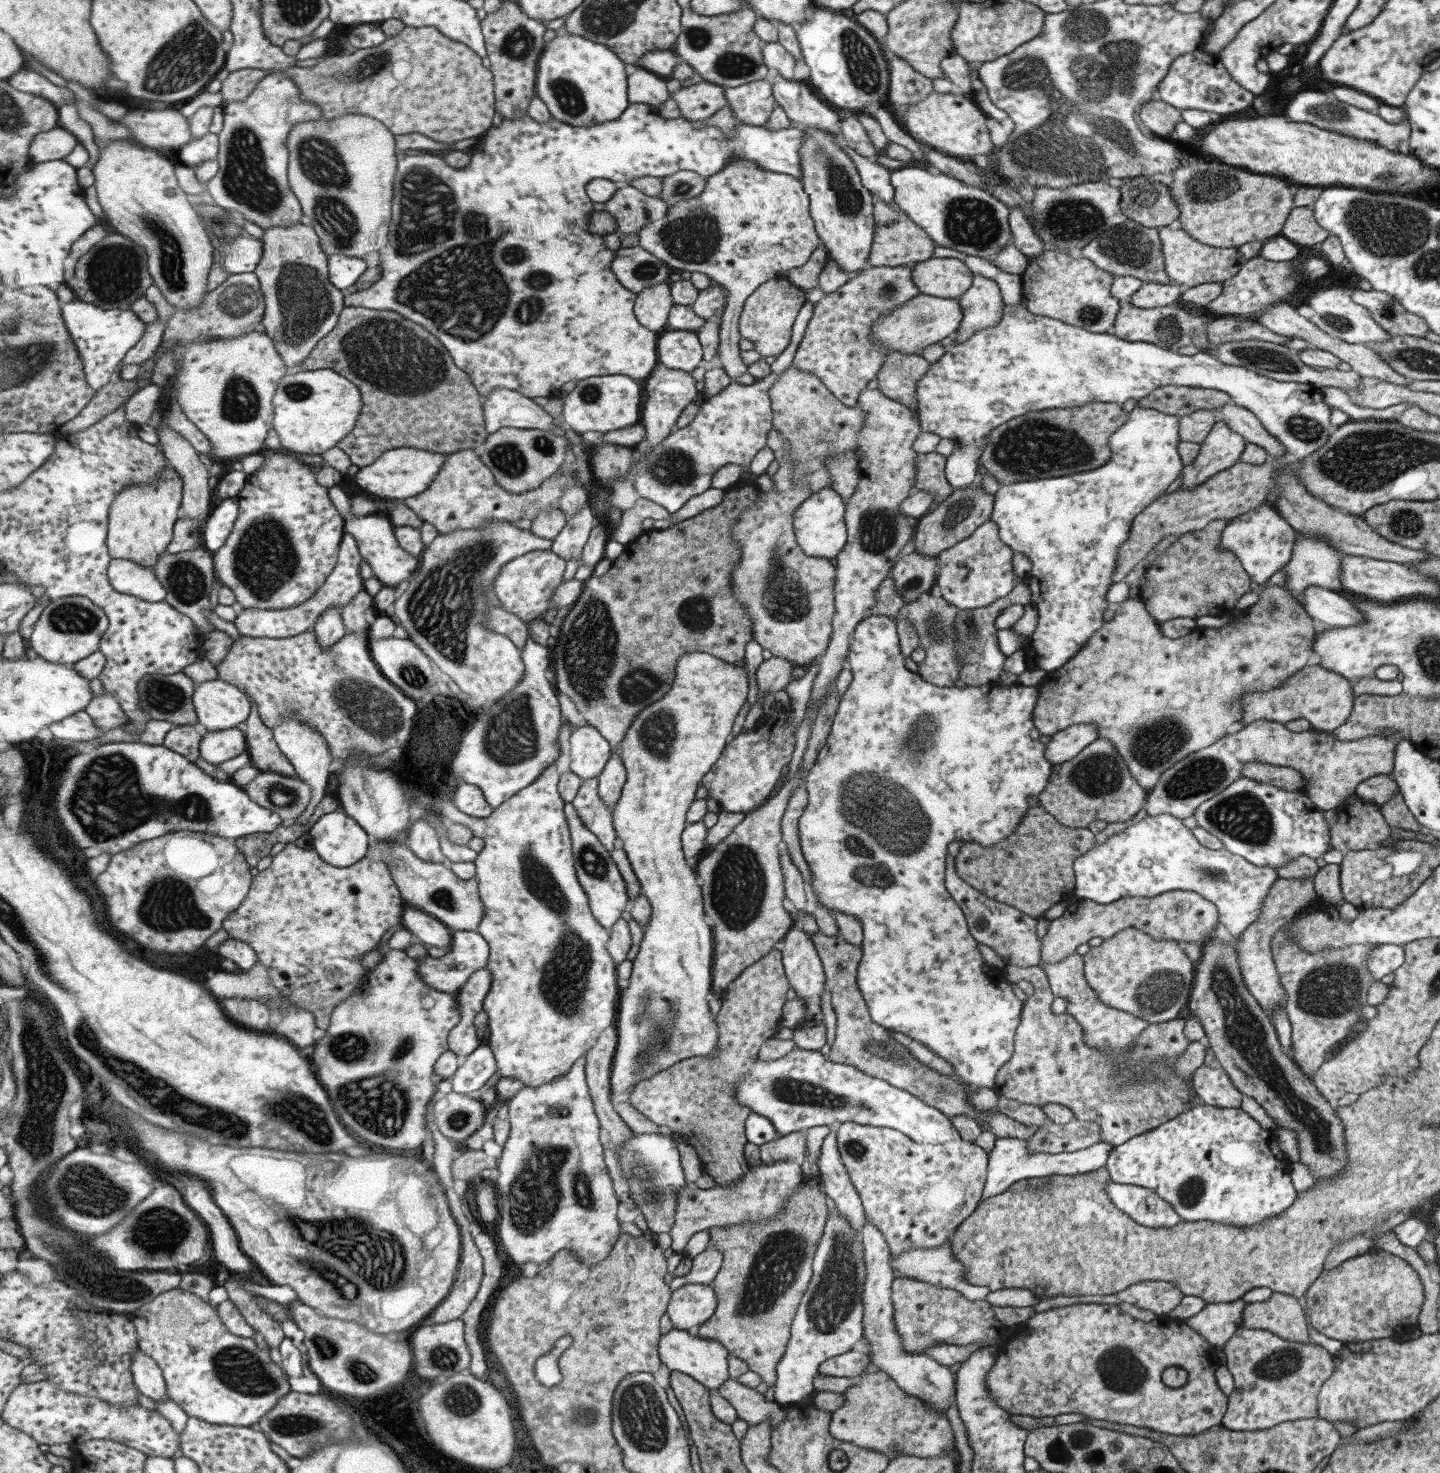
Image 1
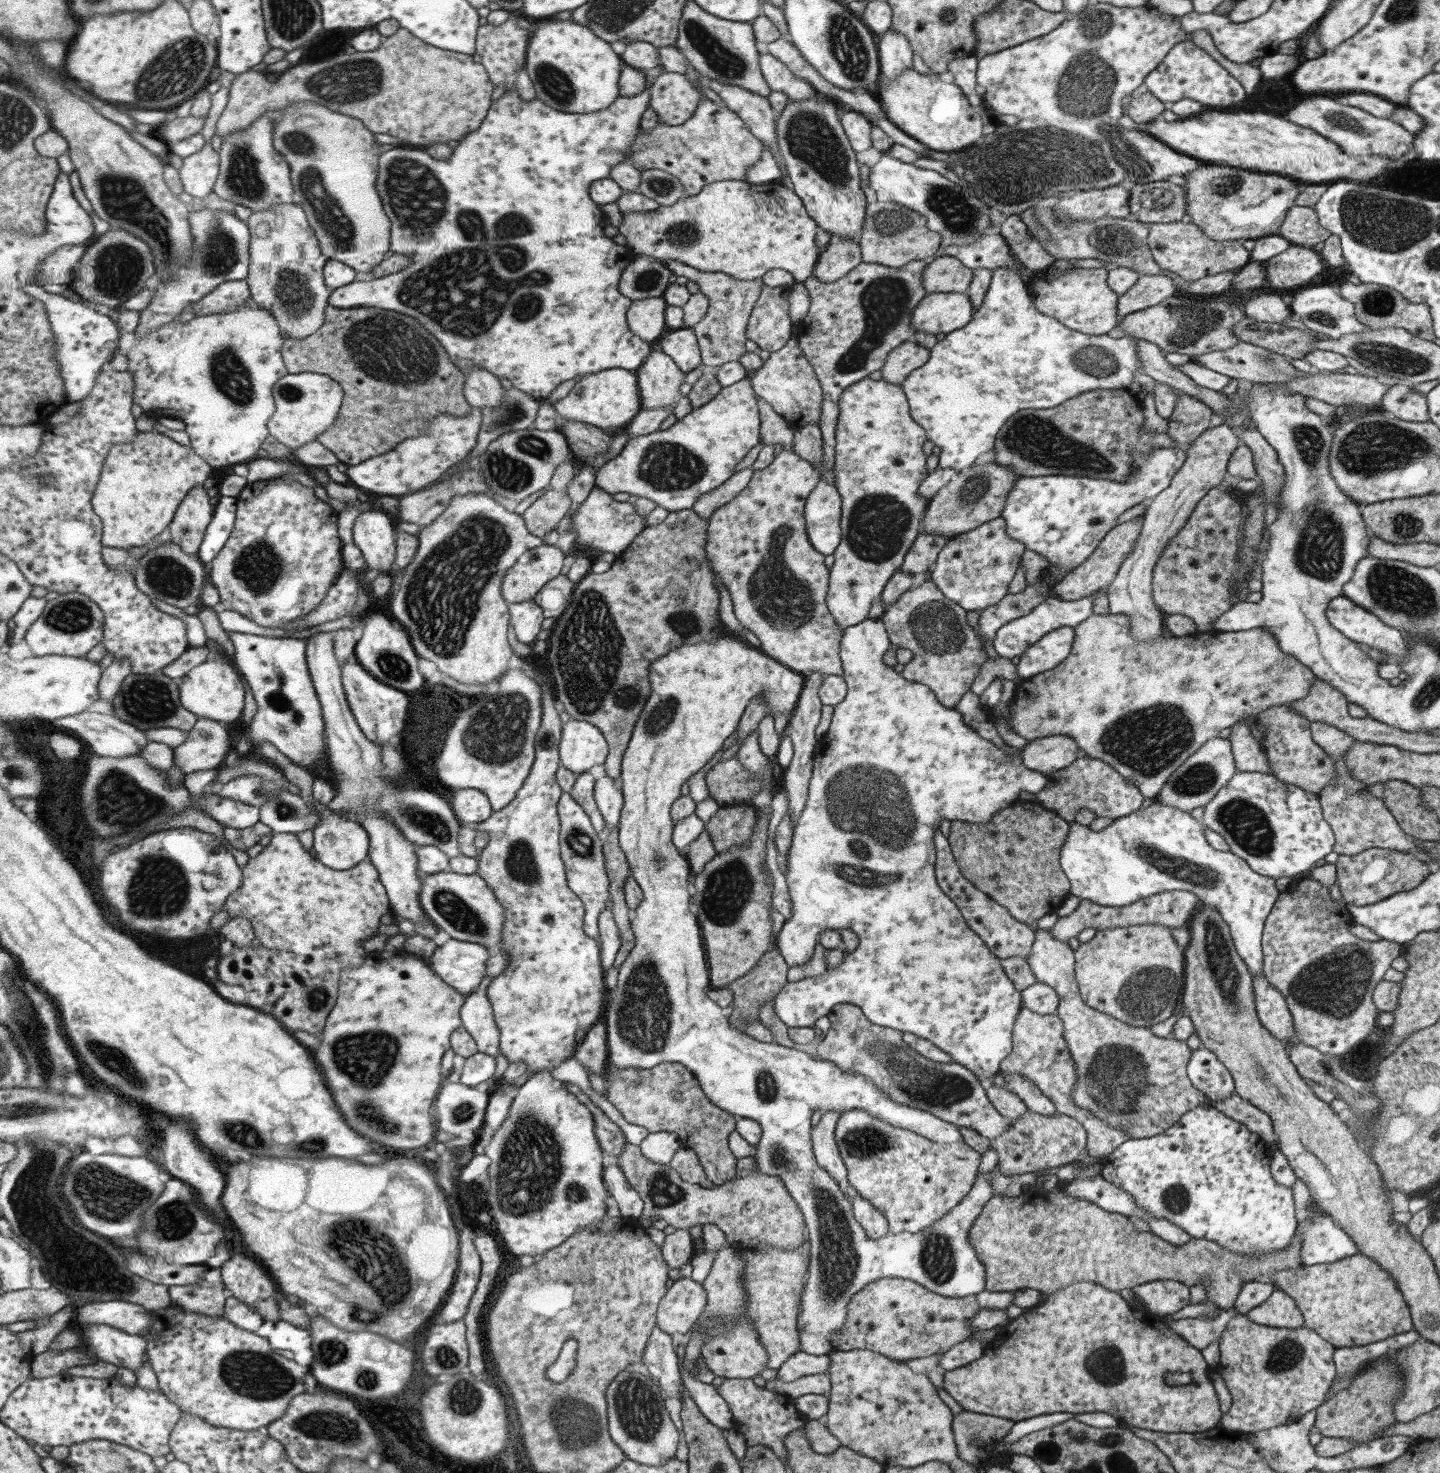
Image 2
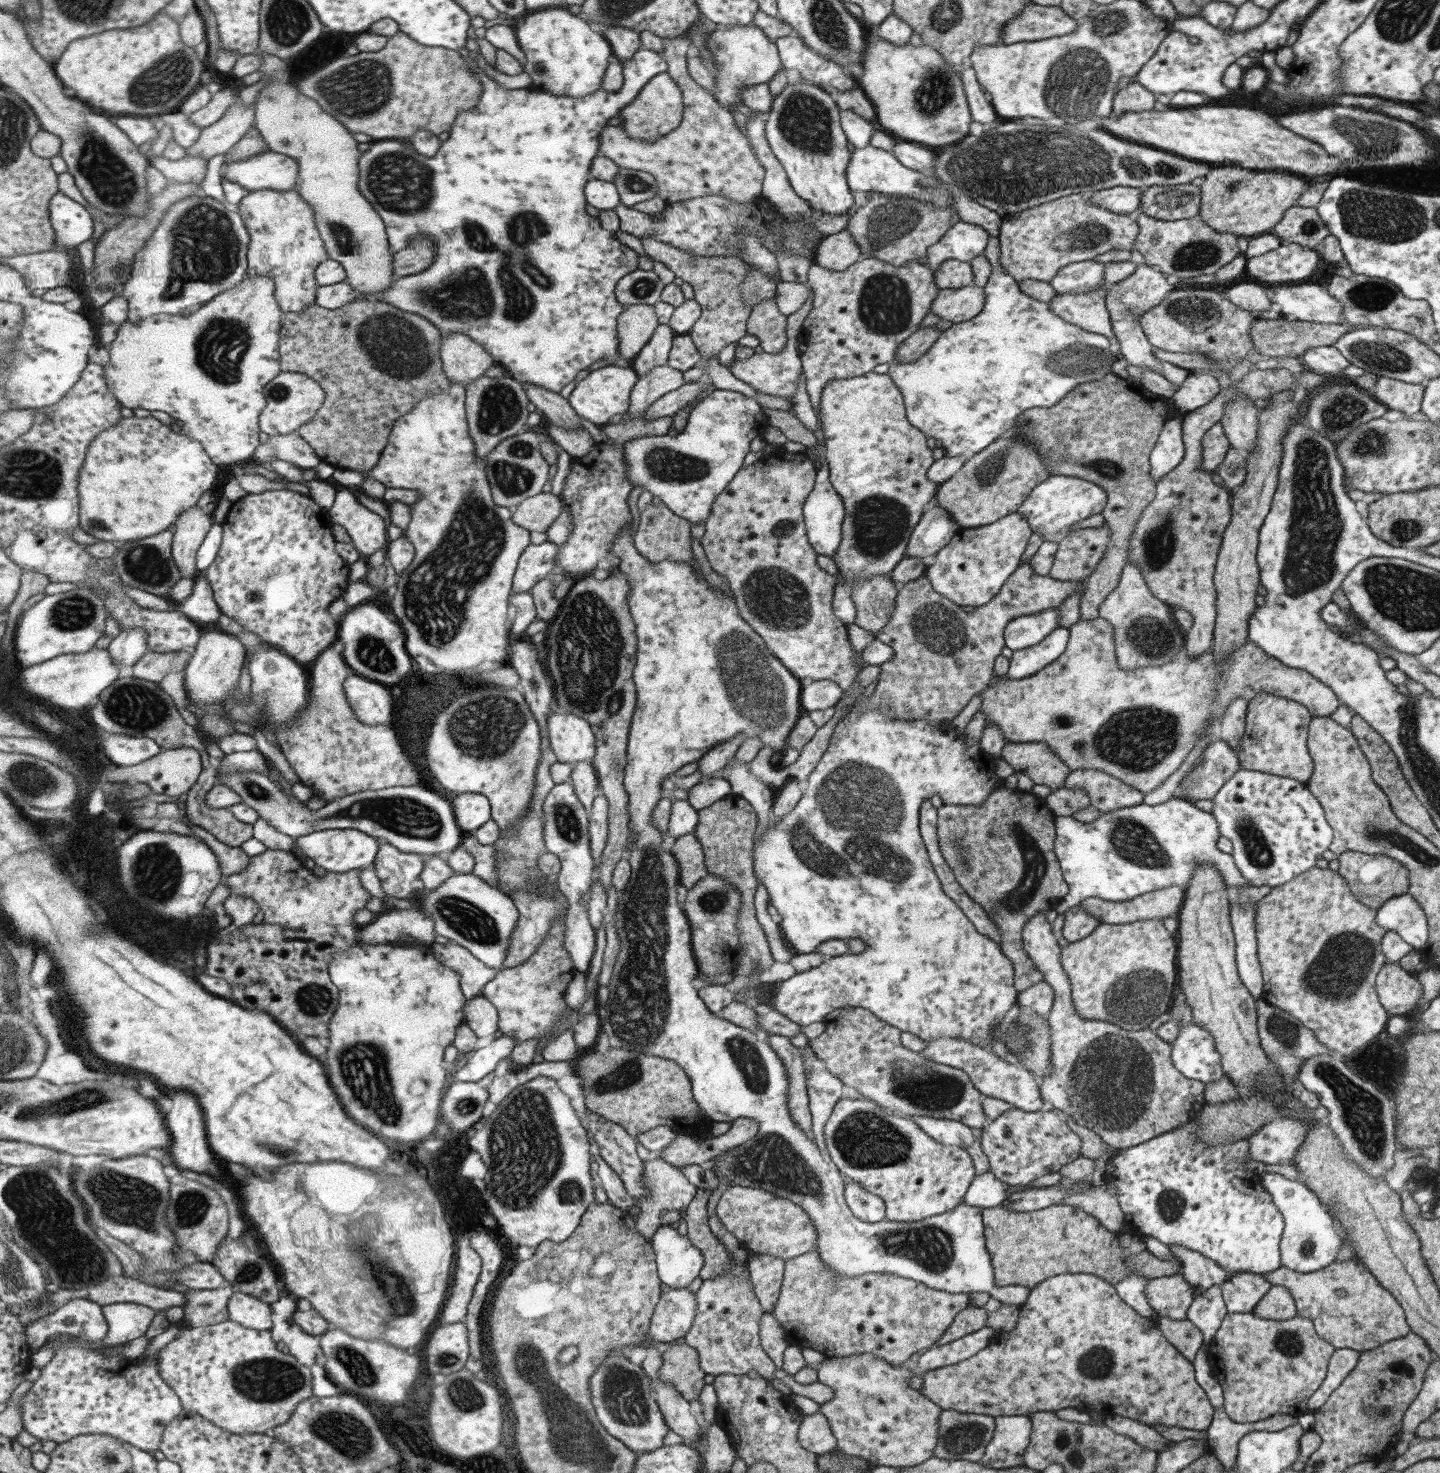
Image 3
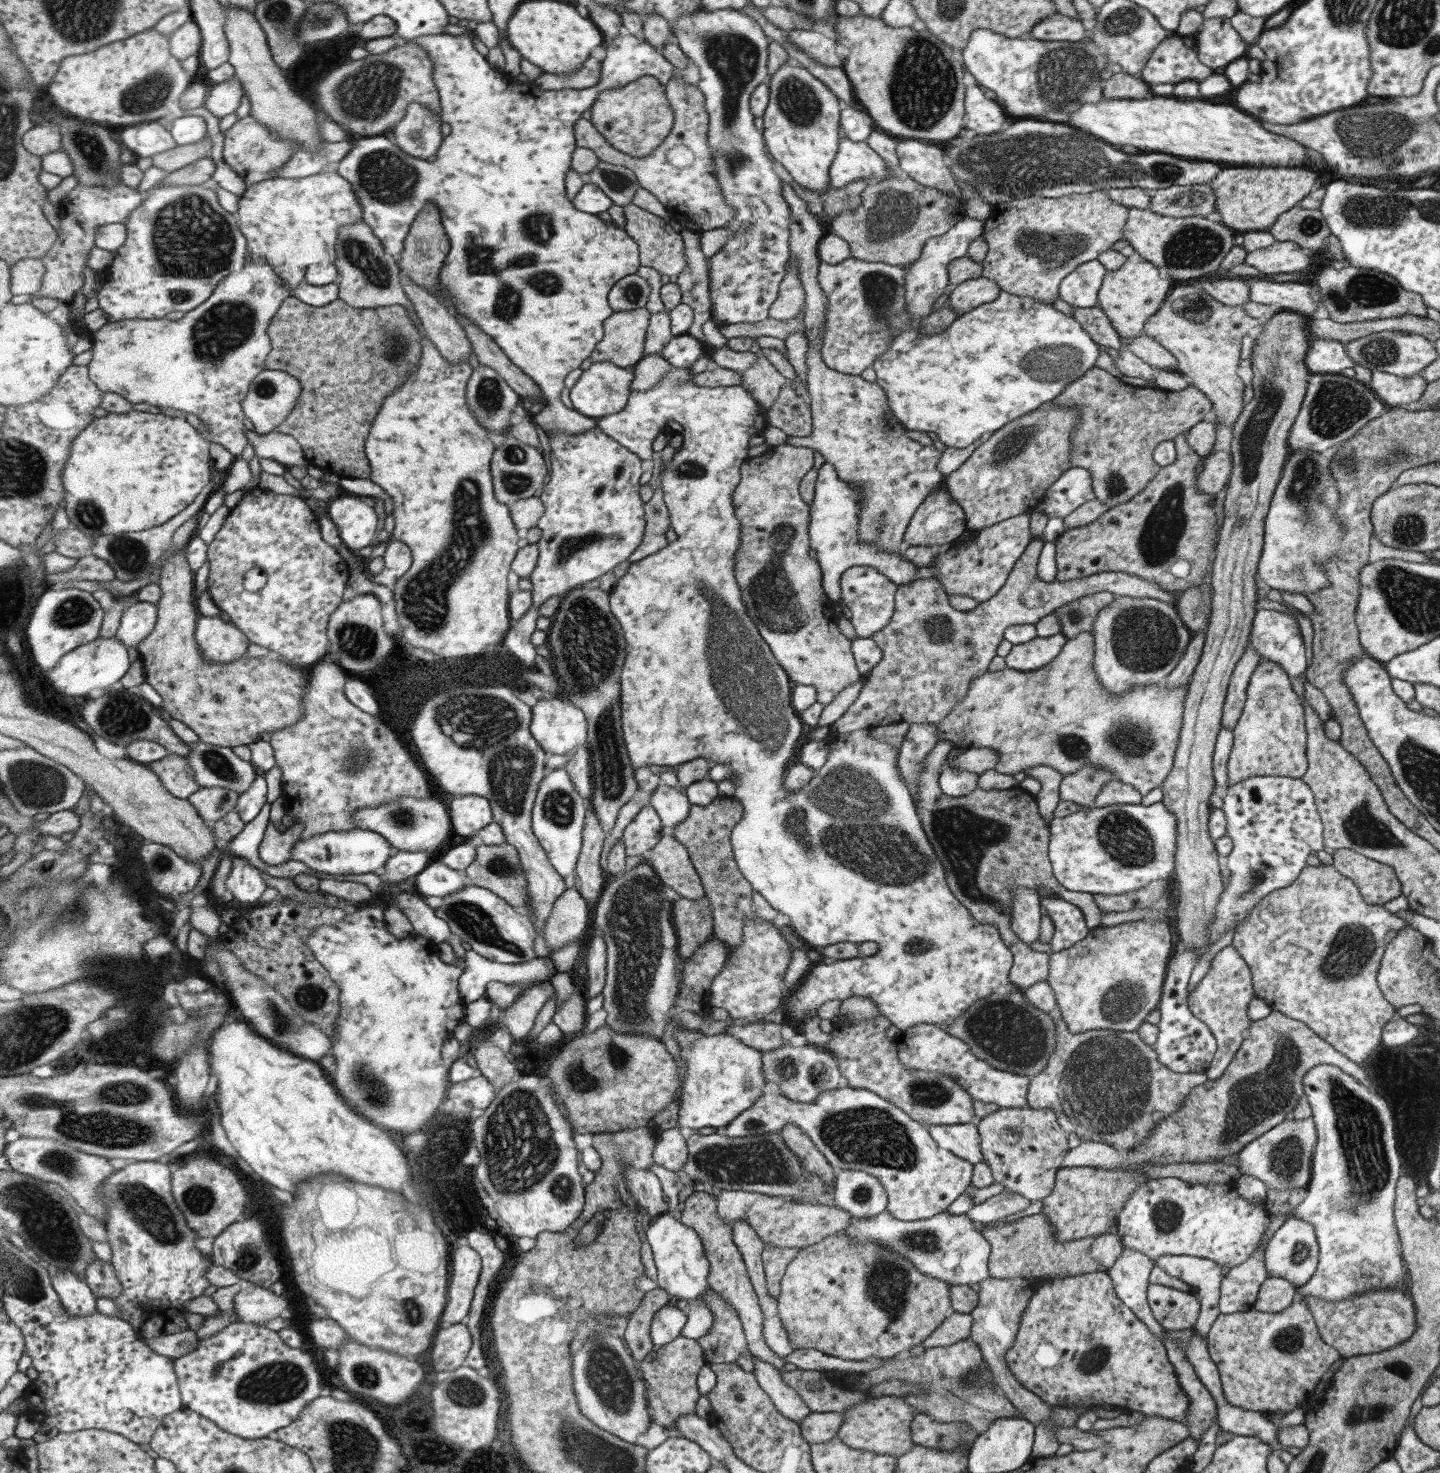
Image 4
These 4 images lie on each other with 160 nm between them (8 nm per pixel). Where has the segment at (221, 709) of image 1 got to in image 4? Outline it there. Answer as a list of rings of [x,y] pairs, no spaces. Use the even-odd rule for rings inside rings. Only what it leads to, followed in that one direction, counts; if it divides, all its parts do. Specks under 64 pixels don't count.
[[[201,615],[198,620],[197,639],[206,660],[212,660],[212,662],[235,662],[246,654],[251,643],[246,633],[232,621],[229,623],[220,617],[205,617],[204,615]]]

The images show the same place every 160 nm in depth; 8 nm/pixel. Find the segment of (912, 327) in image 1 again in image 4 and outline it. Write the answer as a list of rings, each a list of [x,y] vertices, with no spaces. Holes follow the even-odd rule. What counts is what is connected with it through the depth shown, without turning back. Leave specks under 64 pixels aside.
[[[983,276],[964,280],[951,290],[945,306],[957,314],[967,313],[981,304],[993,302],[1001,292],[995,281]]]

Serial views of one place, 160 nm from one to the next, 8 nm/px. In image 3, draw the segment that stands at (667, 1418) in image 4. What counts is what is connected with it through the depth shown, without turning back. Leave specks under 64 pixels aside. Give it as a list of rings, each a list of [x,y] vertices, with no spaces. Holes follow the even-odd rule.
[[[684,1341],[676,1342],[664,1352],[664,1359],[666,1364],[660,1370],[660,1378],[673,1383],[685,1400],[697,1401],[707,1376],[698,1350]]]

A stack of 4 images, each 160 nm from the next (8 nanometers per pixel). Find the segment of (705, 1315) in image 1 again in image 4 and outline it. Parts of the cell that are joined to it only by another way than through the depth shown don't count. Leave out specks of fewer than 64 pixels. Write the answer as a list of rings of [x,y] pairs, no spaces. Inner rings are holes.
[[[668,1303],[657,1312],[651,1328],[651,1336],[655,1345],[663,1346],[673,1342],[682,1335],[682,1330],[689,1319],[685,1304]]]

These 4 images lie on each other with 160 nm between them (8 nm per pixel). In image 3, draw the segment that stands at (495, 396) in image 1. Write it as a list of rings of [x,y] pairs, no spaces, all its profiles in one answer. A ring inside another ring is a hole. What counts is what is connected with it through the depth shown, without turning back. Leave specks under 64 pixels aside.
[[[449,333],[441,338],[443,368],[450,380],[460,382],[467,388],[495,365],[491,354],[475,339],[461,333]]]

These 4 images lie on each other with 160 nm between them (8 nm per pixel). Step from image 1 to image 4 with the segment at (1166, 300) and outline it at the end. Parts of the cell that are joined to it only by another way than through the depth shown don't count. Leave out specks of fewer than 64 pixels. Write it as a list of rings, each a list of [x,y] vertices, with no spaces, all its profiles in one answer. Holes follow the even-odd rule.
[[[1125,260],[1119,268],[1106,271],[1099,287],[1096,305],[1107,316],[1111,327],[1119,335],[1120,342],[1123,343],[1124,340],[1133,339],[1142,333],[1147,319],[1159,310],[1172,287],[1172,280],[1154,264],[1147,261]]]

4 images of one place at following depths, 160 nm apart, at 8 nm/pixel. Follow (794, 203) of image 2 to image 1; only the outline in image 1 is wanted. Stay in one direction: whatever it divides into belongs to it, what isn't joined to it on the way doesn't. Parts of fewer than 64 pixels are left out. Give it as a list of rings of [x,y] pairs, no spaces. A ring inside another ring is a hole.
[[[733,159],[727,163],[721,172],[708,177],[706,189],[699,196],[670,206],[665,218],[650,222],[637,234],[639,245],[664,260],[674,271],[688,270],[690,273],[709,275],[727,289],[728,304],[721,317],[719,357],[726,372],[734,380],[741,378],[747,369],[739,348],[742,339],[740,319],[746,298],[766,280],[784,276],[790,269],[801,267],[821,243],[810,217],[809,195],[802,187],[802,181],[794,176],[769,172],[745,159]]]

